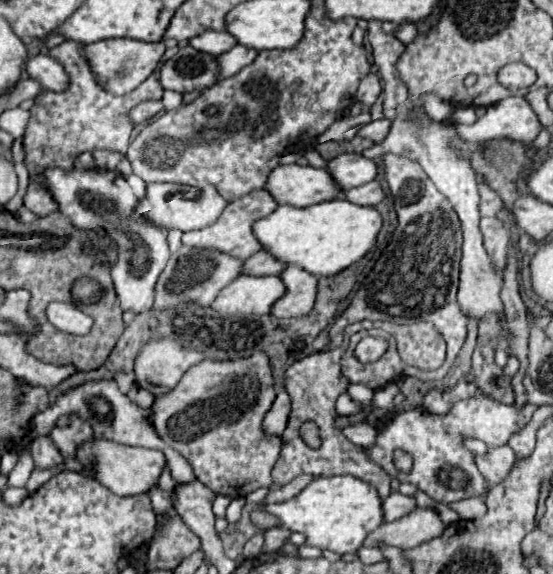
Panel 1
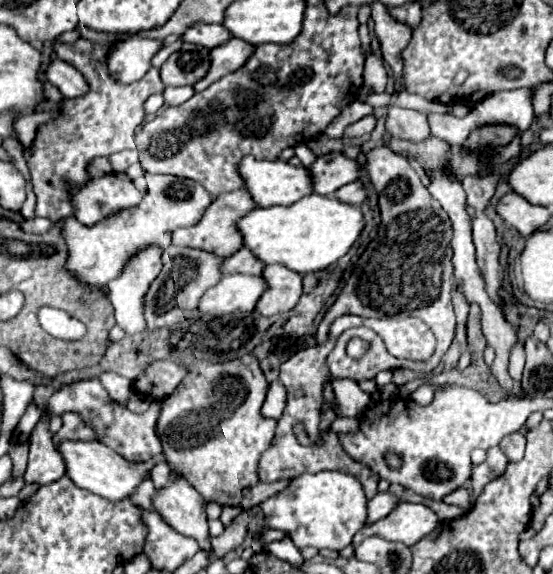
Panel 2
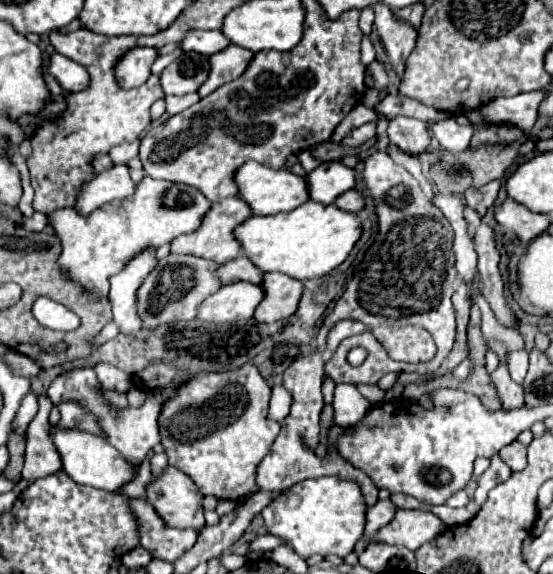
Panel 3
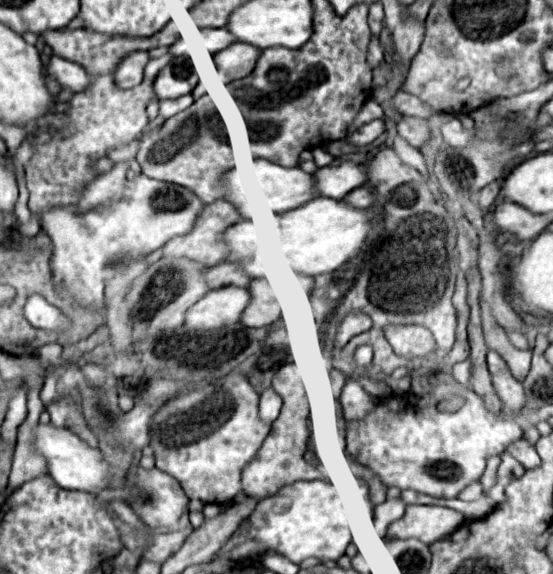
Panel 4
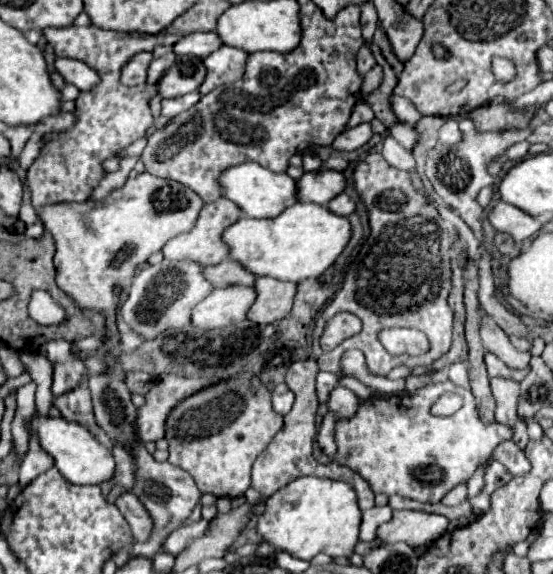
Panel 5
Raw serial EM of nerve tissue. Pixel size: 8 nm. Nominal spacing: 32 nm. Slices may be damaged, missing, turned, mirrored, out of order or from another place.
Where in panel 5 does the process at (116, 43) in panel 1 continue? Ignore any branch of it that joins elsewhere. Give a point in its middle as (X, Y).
(134, 75)

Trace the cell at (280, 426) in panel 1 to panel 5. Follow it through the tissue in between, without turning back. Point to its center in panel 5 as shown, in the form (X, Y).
(282, 397)

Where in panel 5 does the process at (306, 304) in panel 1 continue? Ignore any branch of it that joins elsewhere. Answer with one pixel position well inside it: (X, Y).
(275, 299)

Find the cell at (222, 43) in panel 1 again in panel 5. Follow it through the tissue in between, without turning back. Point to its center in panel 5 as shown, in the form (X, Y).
(200, 44)

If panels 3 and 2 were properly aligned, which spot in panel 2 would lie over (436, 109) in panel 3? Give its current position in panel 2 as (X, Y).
(434, 103)

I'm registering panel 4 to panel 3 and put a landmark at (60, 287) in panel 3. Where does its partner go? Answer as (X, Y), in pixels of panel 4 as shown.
(54, 289)

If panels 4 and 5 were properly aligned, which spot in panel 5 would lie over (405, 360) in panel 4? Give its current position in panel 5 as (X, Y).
(400, 362)

